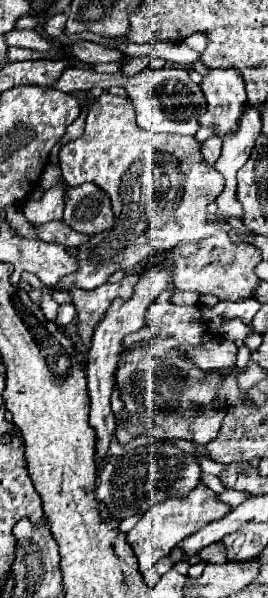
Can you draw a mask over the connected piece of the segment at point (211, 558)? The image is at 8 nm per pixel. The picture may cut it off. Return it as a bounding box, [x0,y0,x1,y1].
[198,541,228,563]

